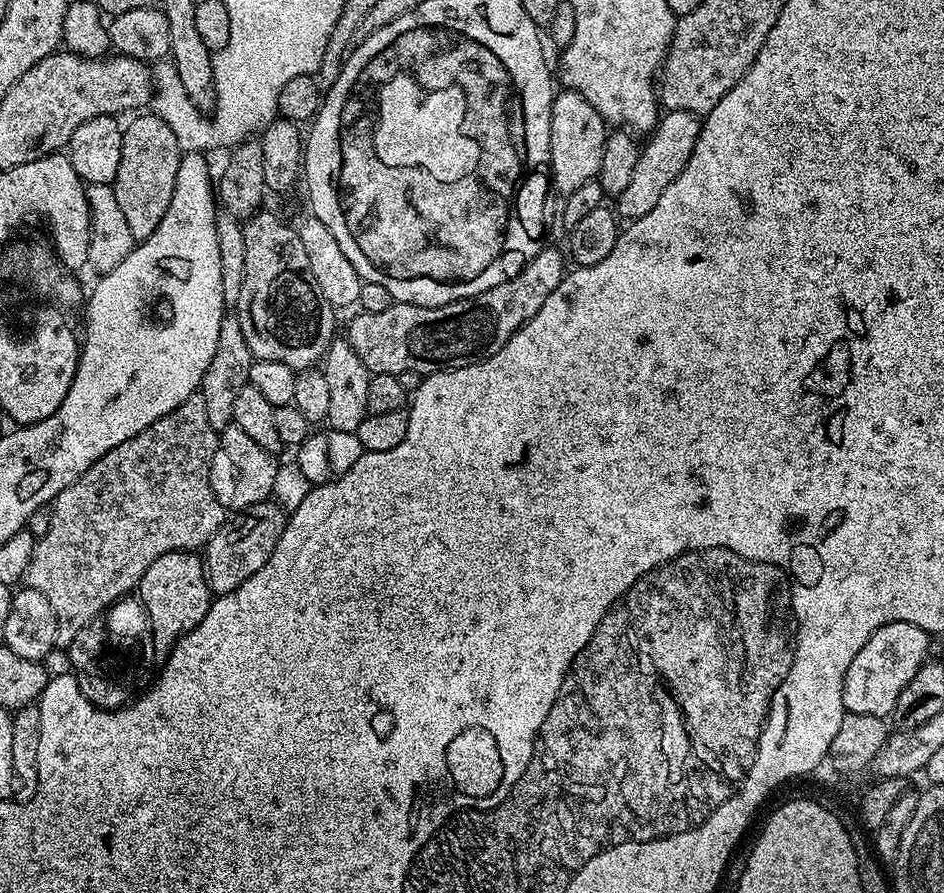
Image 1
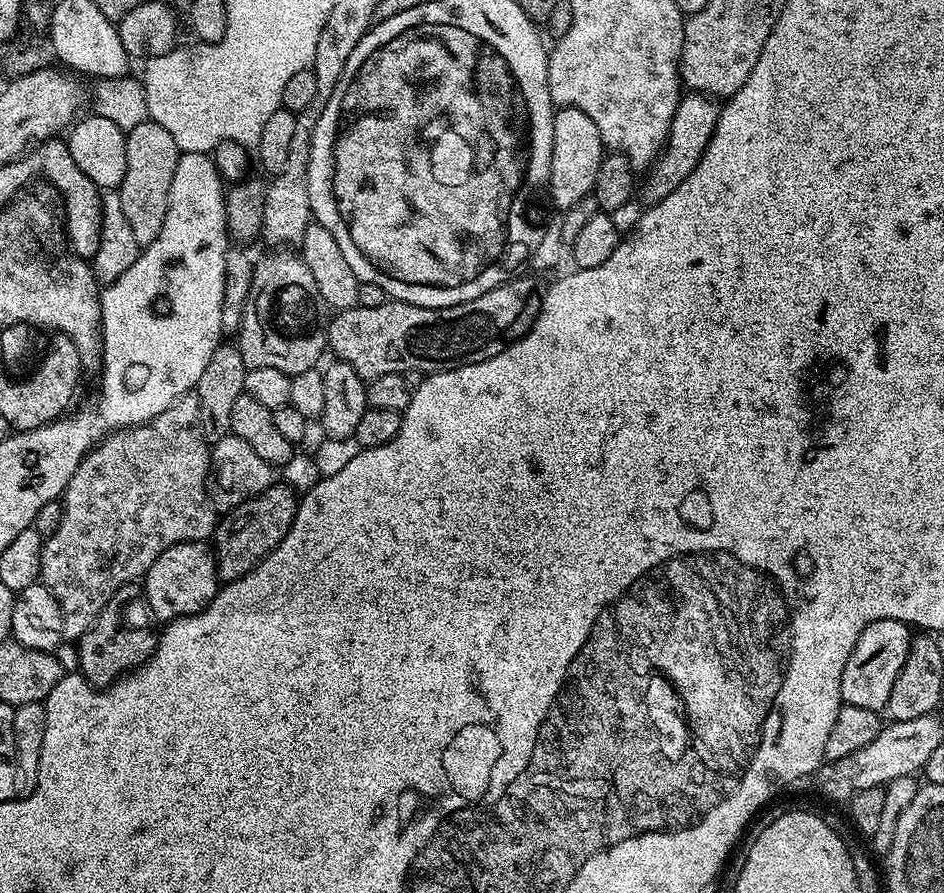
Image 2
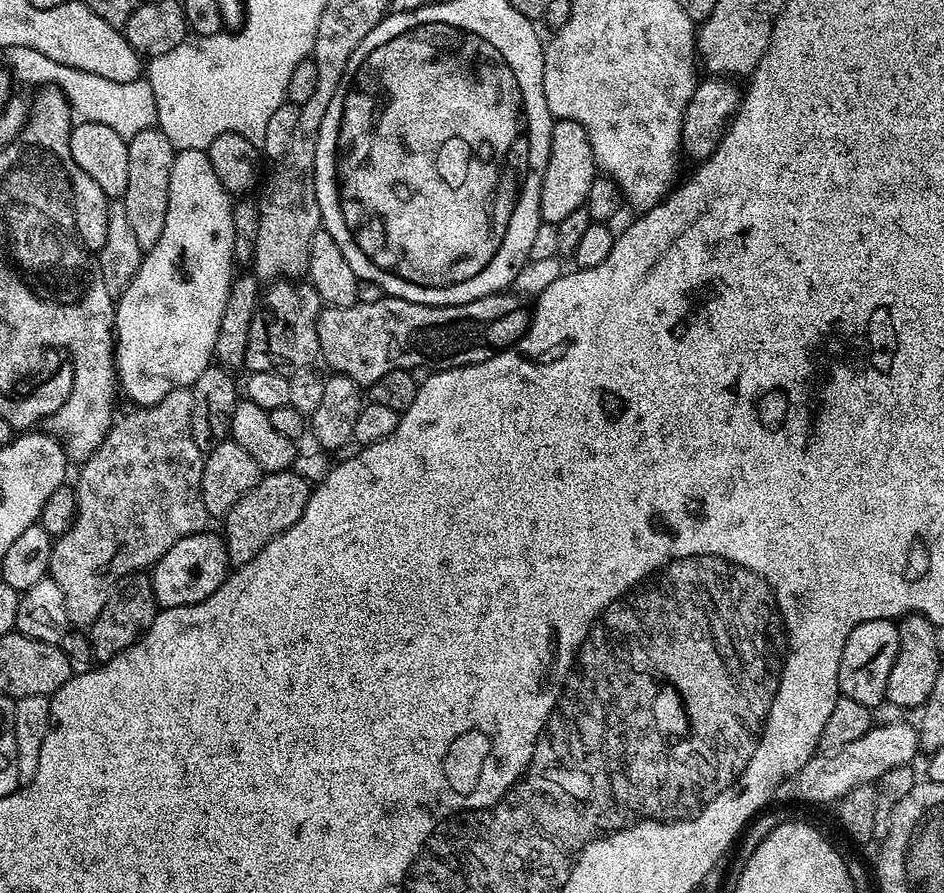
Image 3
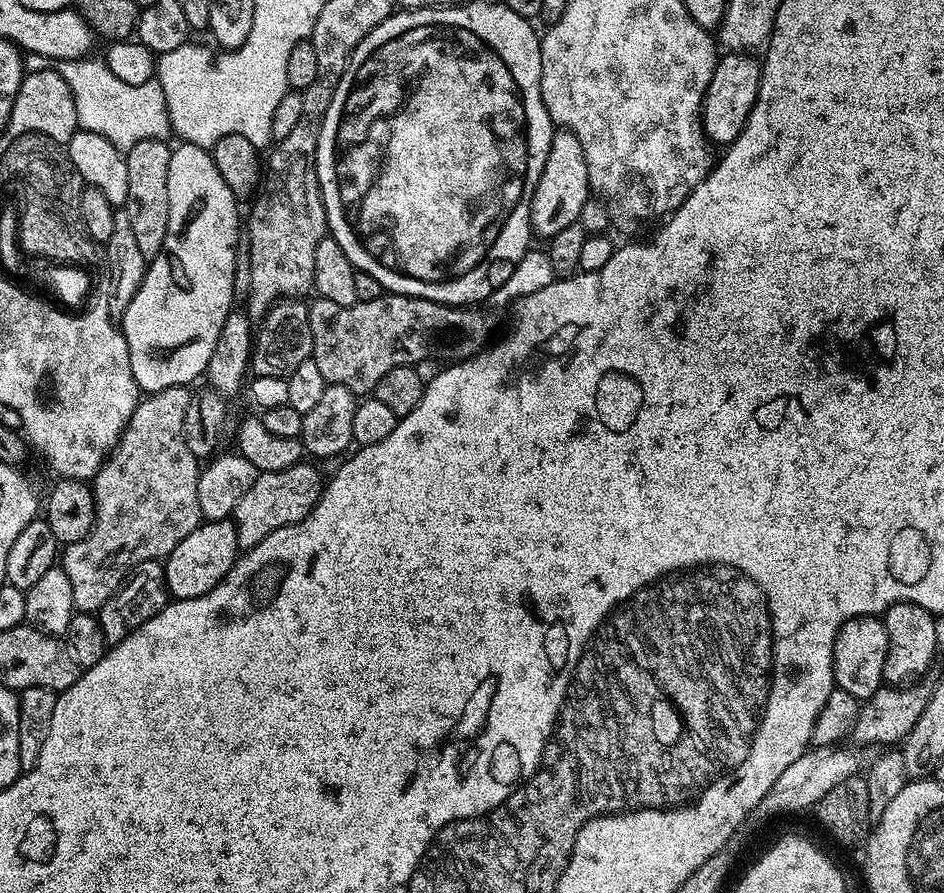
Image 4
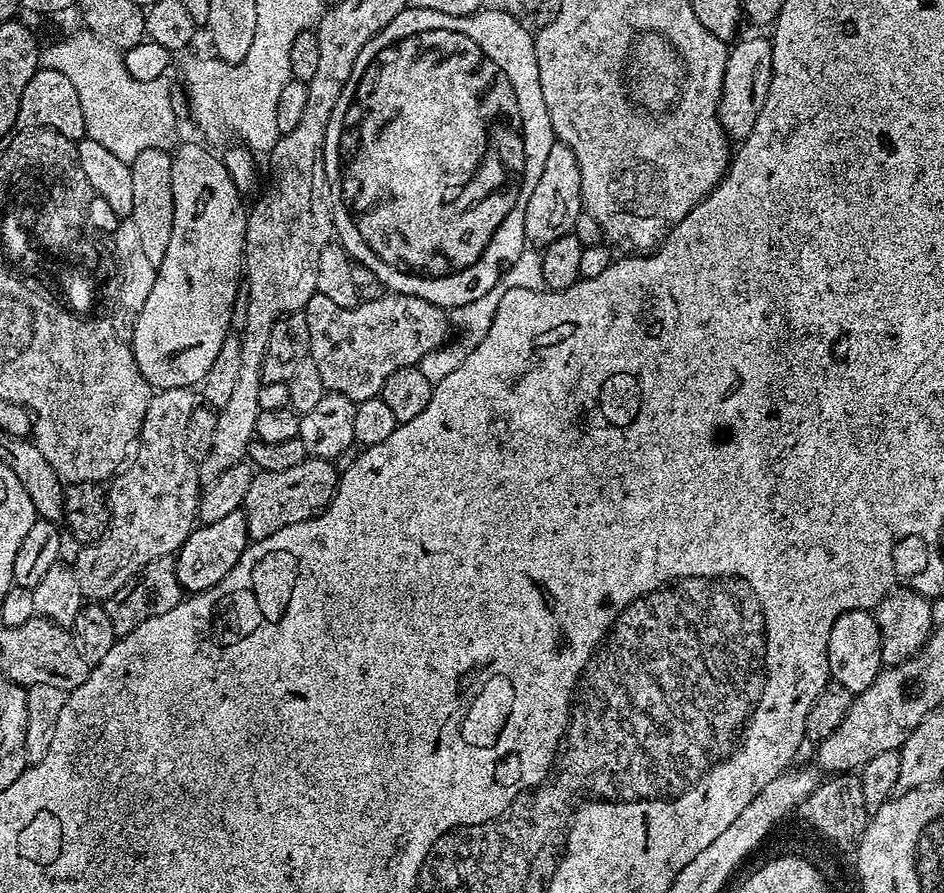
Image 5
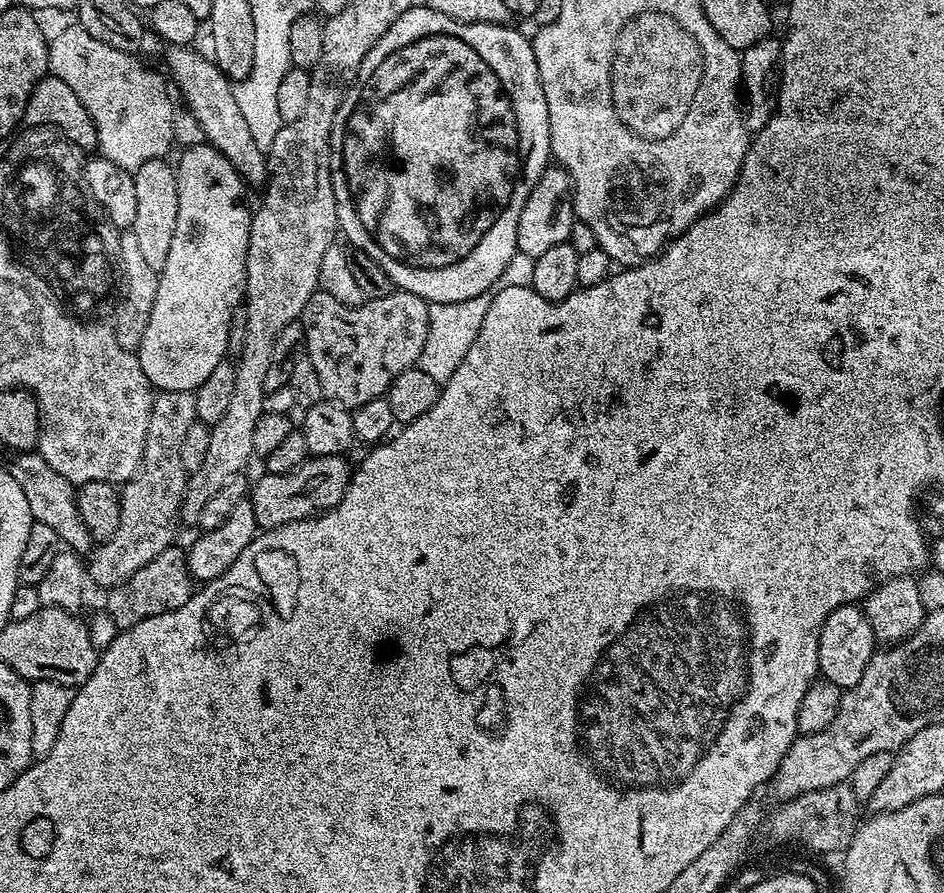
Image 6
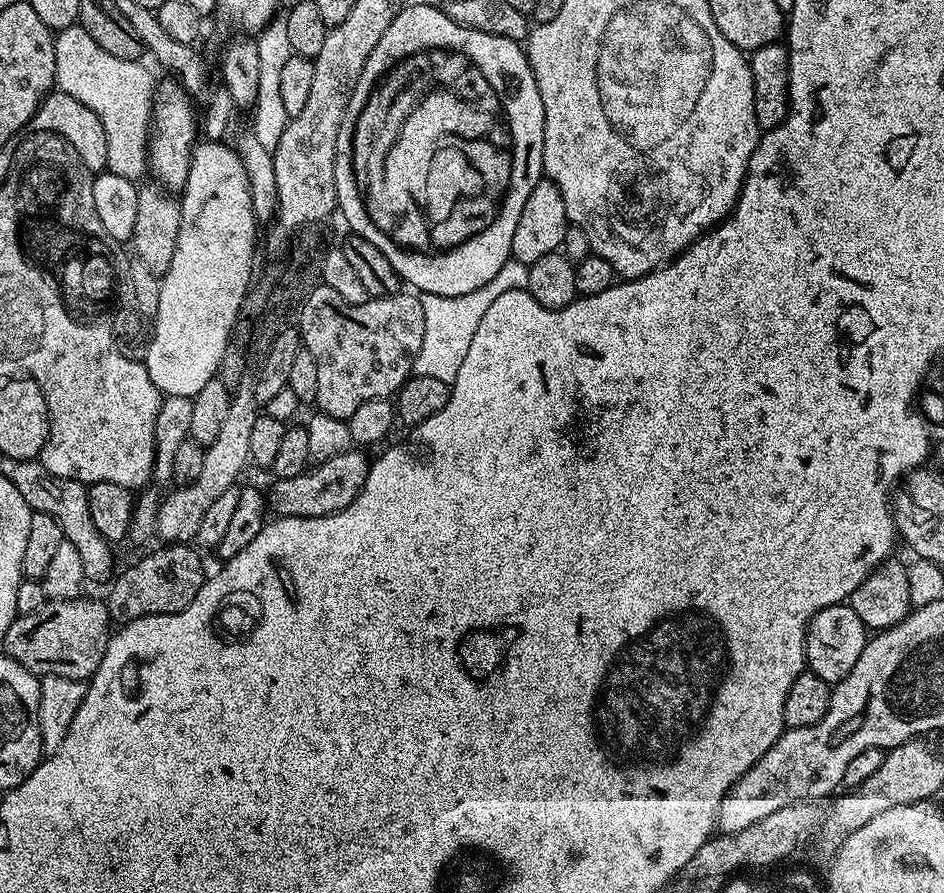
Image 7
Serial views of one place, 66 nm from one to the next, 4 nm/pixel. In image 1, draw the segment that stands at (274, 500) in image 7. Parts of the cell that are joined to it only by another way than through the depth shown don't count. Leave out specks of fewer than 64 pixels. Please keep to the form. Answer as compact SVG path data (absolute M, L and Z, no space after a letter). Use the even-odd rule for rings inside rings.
M271 499L258 502L249 508L241 508L225 519L224 525L208 539L202 549L208 586L216 596L225 596L238 590L238 586L242 586L242 582L246 582L250 574L258 574L258 570L266 566L270 554L274 554L274 546L278 546L278 538L282 538L285 523L284 509Z

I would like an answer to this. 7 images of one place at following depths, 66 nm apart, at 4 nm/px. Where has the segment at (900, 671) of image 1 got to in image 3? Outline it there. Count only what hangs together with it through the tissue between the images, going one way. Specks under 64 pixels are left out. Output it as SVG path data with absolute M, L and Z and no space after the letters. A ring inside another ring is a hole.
M895 619L862 622L850 630L846 646L842 646L842 662L838 662L838 686L841 696L854 698L862 706L876 710L885 703L886 678L898 658L898 624Z

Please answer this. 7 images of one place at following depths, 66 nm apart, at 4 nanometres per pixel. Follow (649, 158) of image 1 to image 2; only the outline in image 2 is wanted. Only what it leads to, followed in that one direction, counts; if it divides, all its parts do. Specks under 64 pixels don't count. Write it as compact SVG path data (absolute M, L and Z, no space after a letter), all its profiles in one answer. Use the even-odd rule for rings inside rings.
M699 93L681 95L678 106L674 110L674 118L670 122L668 137L661 148L658 159L651 165L647 173L648 185L644 188L644 204L651 206L657 204L670 190L682 186L686 178L698 166L710 138L714 134L714 126L720 117L721 105L711 96L702 96Z

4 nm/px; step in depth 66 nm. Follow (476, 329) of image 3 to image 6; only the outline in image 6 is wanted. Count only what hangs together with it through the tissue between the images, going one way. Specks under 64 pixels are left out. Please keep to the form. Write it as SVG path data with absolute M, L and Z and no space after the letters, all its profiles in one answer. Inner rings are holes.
M393 290L389 296L377 300L365 299L357 308L338 302L338 298L330 298L330 294L316 291L306 302L302 323L304 325L304 348L310 362L314 362L314 371L322 381L324 399L341 404L342 407L355 410L371 400L381 399L388 387L402 374L402 370L413 367L422 354L422 346L426 346L428 333L428 306L418 294Z

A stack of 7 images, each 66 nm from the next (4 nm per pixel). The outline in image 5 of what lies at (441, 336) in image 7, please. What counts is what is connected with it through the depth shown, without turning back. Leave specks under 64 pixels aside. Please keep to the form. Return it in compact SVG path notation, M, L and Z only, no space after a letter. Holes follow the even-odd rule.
M525 247L524 252L518 254L518 262L514 262L514 266L507 268L500 276L499 282L490 290L486 290L486 294L482 294L482 298L474 298L474 302L470 302L466 306L451 309L451 323L454 325L455 331L457 328L460 333L457 336L455 333L443 346L434 352L427 352L420 359L418 366L422 370L422 374L426 374L426 378L430 378L430 382L434 386L442 378L447 378L456 367L462 366L466 354L470 354L470 350L474 350L474 346L478 346L478 342L482 342L482 338L486 338L486 330L490 330L490 322L494 322L498 302L502 302L502 294L506 294L506 290L541 290L543 288L540 252L535 247Z

